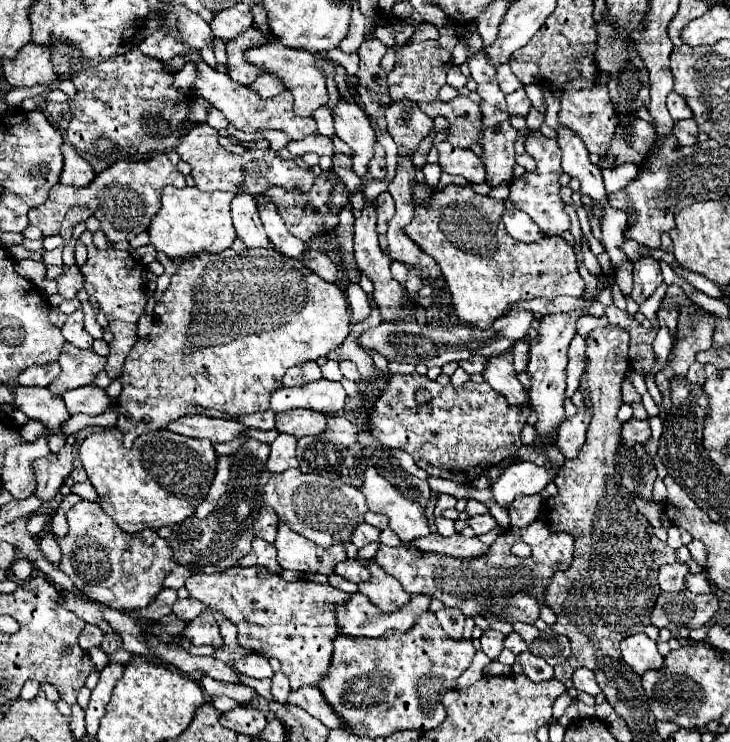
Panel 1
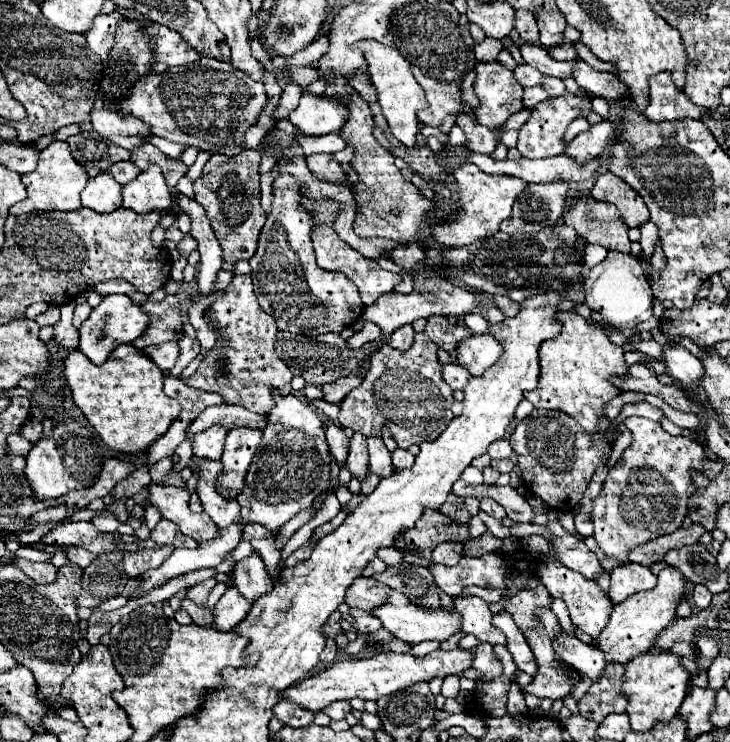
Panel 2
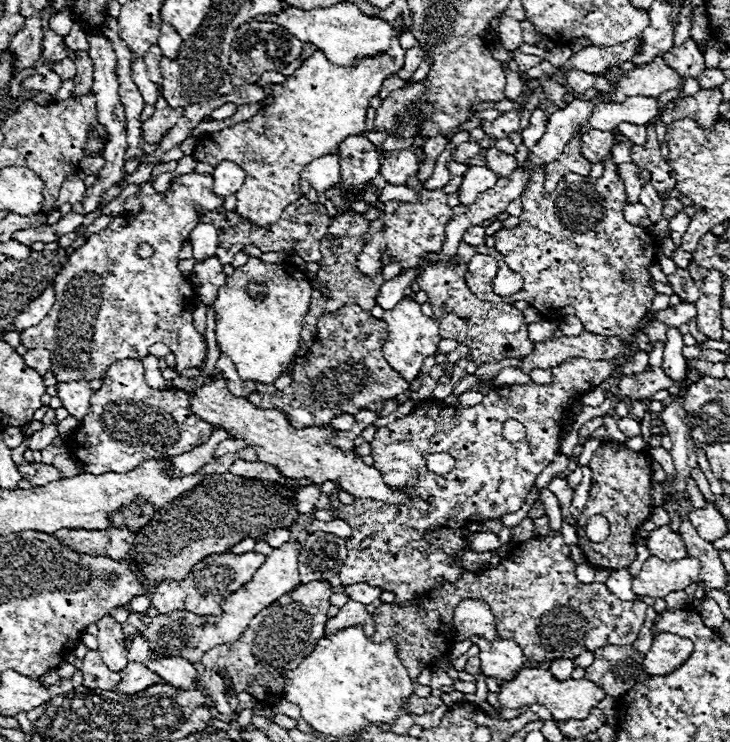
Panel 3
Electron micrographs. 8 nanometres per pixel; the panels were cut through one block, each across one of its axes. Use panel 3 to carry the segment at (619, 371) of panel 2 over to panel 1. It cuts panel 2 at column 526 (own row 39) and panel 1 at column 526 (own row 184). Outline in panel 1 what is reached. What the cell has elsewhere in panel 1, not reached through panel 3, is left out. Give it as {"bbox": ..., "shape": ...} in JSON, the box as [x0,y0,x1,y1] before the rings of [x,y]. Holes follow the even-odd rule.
{"bbox":[402,186,584,328],"shape":[[[446,186],[438,192],[432,192],[430,200],[424,204],[416,204],[414,218],[408,226],[402,228],[406,236],[428,256],[432,256],[446,278],[448,290],[454,300],[456,314],[462,322],[472,324],[476,328],[490,328],[496,318],[504,314],[504,310],[518,300],[532,298],[548,298],[554,300],[558,296],[582,296],[584,280],[578,274],[576,256],[568,242],[558,236],[546,236],[536,242],[518,242],[512,240],[502,222],[504,202],[480,196],[470,190],[470,186]]]}

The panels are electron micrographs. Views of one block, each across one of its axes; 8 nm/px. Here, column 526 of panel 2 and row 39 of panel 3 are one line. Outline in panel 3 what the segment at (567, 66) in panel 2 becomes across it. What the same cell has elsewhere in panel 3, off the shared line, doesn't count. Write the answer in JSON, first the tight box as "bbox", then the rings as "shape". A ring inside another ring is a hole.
{"bbox":[42,30,68,62],"shape":[[[46,30],[44,32],[44,40],[42,40],[42,56],[52,60],[52,62],[58,62],[62,58],[68,56],[66,52],[66,44],[64,44],[64,38],[52,30]]]}

